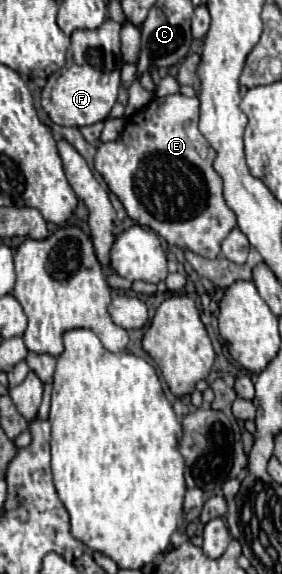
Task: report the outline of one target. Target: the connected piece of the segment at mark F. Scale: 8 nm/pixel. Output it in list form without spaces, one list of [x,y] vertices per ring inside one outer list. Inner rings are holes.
[[[105,20],[97,30],[77,30],[71,34],[65,66],[47,78],[41,92],[41,106],[55,124],[81,128],[109,116],[121,86],[123,60],[119,50],[119,30],[119,22]]]

